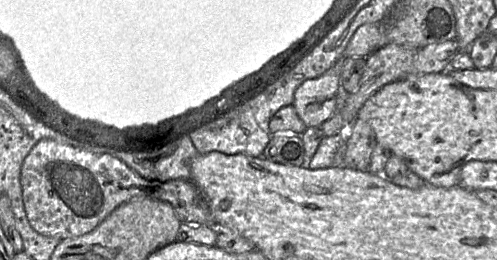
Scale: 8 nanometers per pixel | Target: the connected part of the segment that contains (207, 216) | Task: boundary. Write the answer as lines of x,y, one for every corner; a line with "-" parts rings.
50,139
38,141
25,157
20,184
30,226
42,235
61,240
91,232
117,207
142,197
170,204
181,224
216,227
207,202
192,182
148,180
110,154
97,154

